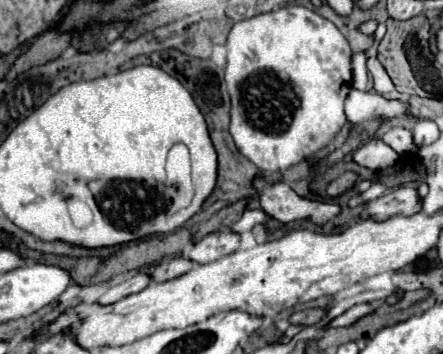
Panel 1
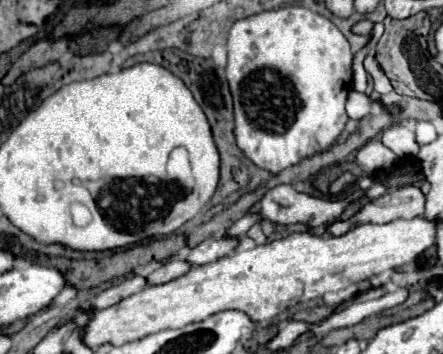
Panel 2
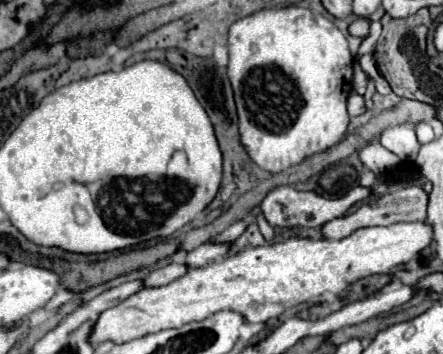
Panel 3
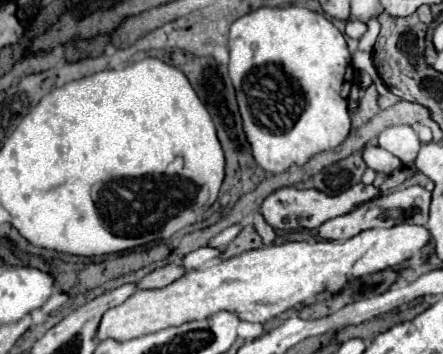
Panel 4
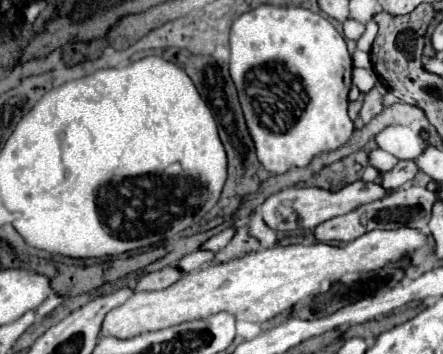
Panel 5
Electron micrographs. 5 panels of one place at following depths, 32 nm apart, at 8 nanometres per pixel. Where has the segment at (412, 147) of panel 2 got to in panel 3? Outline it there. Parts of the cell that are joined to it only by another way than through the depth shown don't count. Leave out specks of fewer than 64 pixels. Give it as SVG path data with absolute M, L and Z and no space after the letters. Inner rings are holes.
M408 124L388 128L386 132L382 132L380 142L390 152L400 156L400 160L404 160L404 162L412 162L420 150L420 144L416 140L416 132Z

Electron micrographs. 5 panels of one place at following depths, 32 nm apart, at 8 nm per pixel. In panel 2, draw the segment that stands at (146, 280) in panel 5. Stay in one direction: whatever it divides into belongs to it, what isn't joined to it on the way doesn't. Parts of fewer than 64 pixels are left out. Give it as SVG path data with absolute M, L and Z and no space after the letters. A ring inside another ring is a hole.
M168 260L148 276L148 282L150 284L166 284L166 282L186 274L190 268L192 268L192 264L186 260Z

